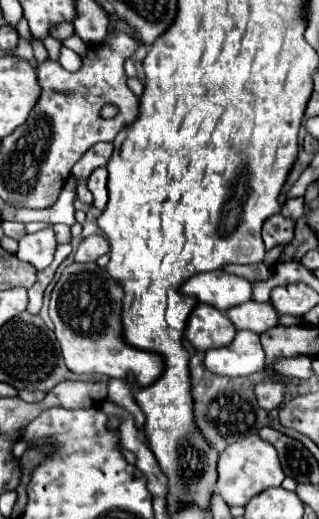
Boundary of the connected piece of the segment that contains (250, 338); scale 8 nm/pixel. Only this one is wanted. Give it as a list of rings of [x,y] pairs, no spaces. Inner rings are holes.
[[[237,331],[231,345],[205,353],[205,367],[215,371],[215,375],[227,377],[247,377],[263,371],[265,351],[259,343],[259,335],[251,331]]]

